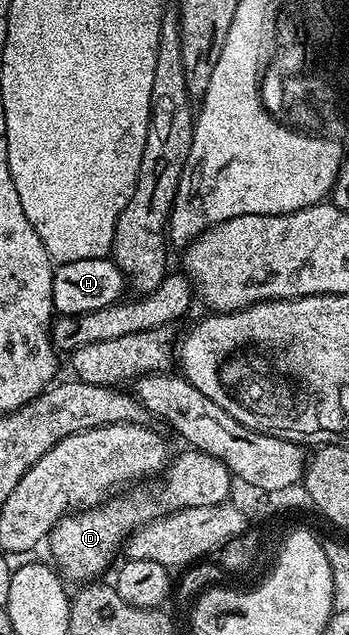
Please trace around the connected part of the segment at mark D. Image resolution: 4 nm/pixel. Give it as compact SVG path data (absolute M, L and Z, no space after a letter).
M185 449L176 459L177 456L166 466L163 472L165 479L158 485L154 495L149 491L129 489L114 494L96 507L78 509L67 514L55 524L49 533L47 548L53 554L52 562L56 570L66 580L93 581L104 576L101 574L108 569L113 554L116 551L118 554L119 545L124 544L134 529L149 522L154 516L177 511L181 507L219 505L230 498L229 490L235 484L235 479L223 461L192 449Z

